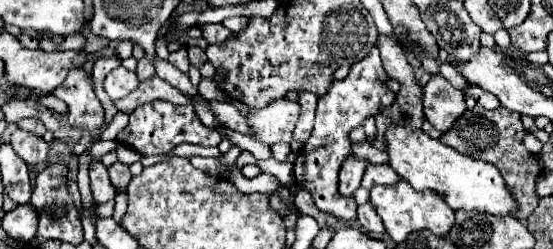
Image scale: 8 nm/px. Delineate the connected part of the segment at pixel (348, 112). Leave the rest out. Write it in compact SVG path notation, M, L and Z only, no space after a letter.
M372 45L370 53L350 67L350 73L342 81L334 81L328 89L328 95L318 99L316 107L316 123L306 147L298 153L294 163L294 183L306 191L310 191L316 207L324 213L334 215L340 221L354 221L356 219L356 201L352 197L344 197L338 191L338 169L344 157L350 153L350 139L348 133L352 127L362 125L368 115L376 115L382 107L392 103L394 93L386 89L380 51L378 45Z

